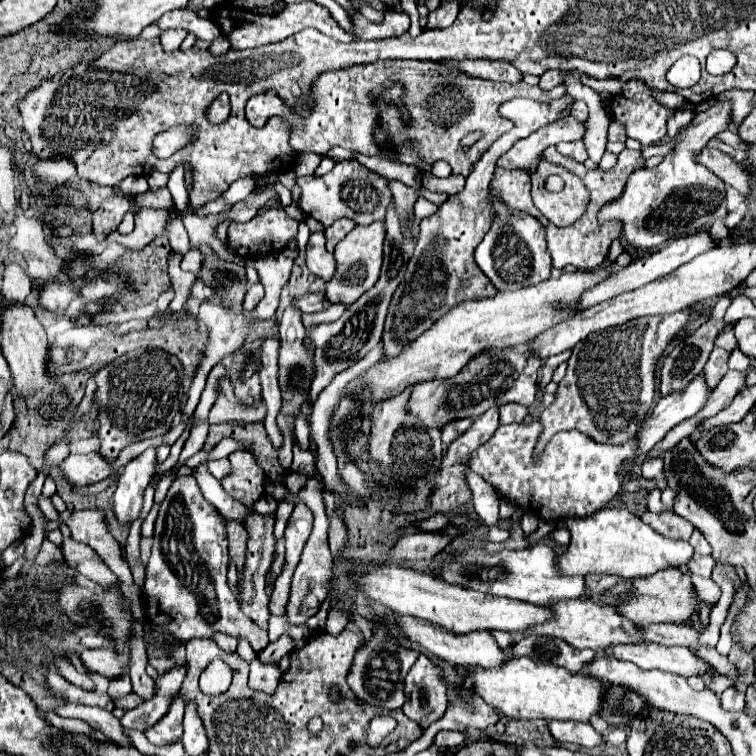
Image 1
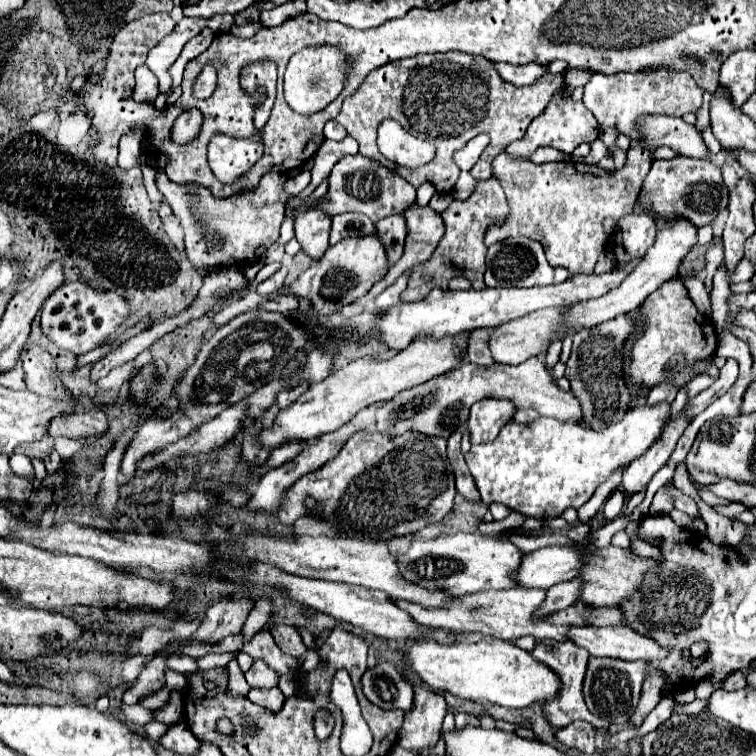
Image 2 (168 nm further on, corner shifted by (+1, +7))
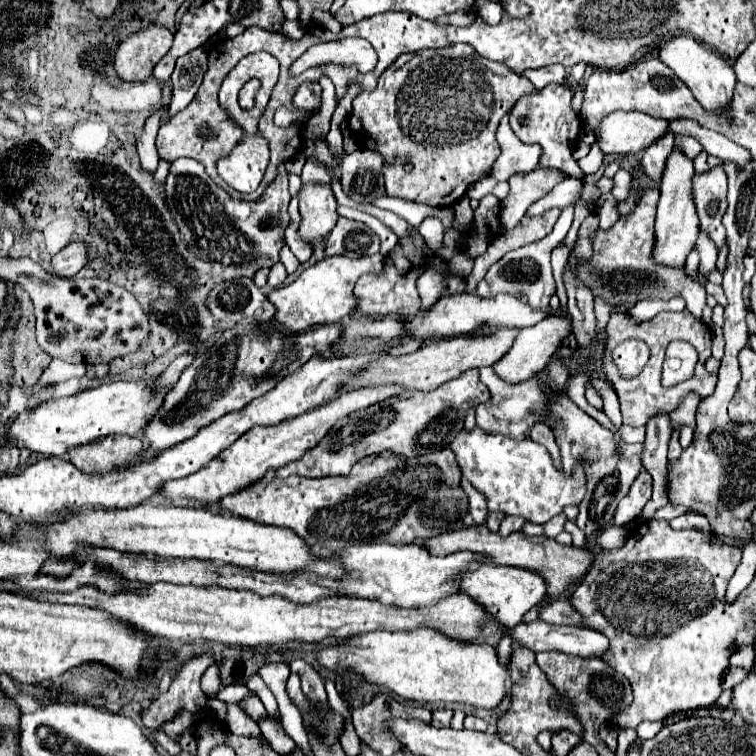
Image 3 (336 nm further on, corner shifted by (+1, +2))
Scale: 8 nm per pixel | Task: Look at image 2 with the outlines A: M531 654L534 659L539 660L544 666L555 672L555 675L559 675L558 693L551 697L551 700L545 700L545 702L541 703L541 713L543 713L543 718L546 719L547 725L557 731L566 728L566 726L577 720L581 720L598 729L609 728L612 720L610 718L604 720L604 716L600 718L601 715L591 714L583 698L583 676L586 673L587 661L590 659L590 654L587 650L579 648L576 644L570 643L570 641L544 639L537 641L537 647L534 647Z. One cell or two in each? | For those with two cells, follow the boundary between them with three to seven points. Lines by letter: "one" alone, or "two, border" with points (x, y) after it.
A: one

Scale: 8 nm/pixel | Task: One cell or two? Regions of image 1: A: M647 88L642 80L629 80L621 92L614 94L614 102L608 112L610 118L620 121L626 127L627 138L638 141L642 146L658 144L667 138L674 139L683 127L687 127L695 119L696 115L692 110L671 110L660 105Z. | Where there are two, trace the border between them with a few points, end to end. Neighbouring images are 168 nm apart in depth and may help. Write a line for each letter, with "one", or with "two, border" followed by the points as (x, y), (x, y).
A: two, border (674, 110), (667, 118), (665, 124), (667, 137)

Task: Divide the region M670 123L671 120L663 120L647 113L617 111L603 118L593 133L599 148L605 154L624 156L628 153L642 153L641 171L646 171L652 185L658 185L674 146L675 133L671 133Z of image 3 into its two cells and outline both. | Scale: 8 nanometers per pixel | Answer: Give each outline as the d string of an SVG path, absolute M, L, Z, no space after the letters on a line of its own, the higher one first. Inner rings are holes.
M617 111L603 118L593 133L603 153L624 156L644 152L671 132L670 123L647 113Z
M668 132L664 137L642 152L641 171L646 171L652 185L658 185L666 169L667 158L673 151L675 133Z

